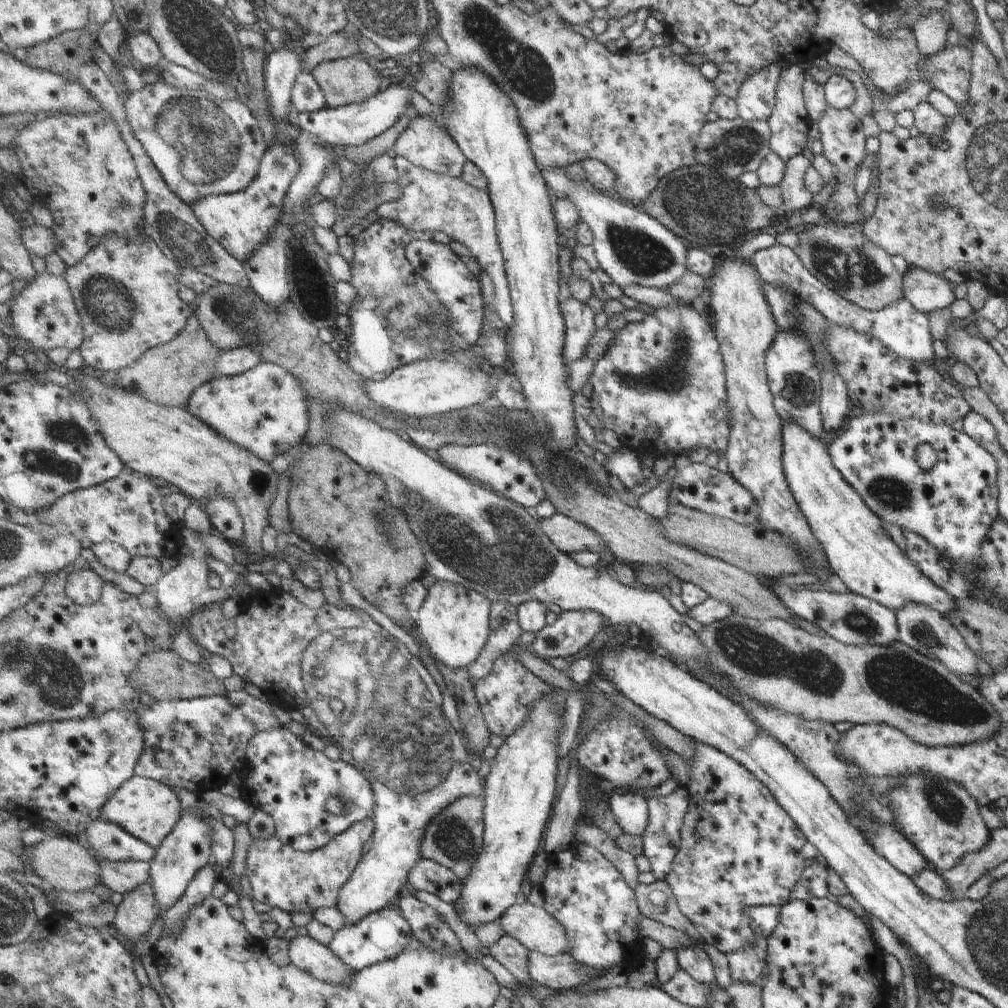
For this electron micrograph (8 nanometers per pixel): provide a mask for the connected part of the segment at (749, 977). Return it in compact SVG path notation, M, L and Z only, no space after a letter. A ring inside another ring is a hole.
M753 936L751 946L745 946L737 952L727 954L731 981L745 982L745 984L757 983L763 968L765 951L765 938L763 936Z

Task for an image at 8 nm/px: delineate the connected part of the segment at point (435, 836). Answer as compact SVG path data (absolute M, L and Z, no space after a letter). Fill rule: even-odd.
M459 798L439 816L435 816L427 826L425 838L421 842L421 854L424 858L435 860L437 864L453 870L461 880L465 880L485 848L485 830L485 798Z

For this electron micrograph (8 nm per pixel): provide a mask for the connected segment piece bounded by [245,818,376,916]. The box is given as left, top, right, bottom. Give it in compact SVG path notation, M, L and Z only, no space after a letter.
M367 818L363 822L353 824L347 832L332 838L325 848L313 850L313 852L298 851L296 847L287 846L274 834L268 840L254 840L248 848L246 856L246 876L252 887L251 899L261 908L280 908L288 914L304 912L313 916L319 908L336 908L341 889L353 876L357 866L363 858L362 848L374 835L376 822L373 818Z

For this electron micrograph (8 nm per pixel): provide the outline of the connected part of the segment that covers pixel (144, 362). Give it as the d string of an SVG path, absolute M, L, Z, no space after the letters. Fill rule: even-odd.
M193 316L189 318L187 326L181 331L181 334L174 338L169 344L159 345L151 350L147 351L147 354L137 360L133 366L125 367L116 371L104 371L100 377L101 382L109 388L125 388L125 390L136 391L137 394L143 395L147 400L155 402L155 404L161 404L161 406L171 407L185 407L185 404L189 402L191 394L203 386L206 382L215 378L215 362L217 358L223 354L223 350L219 350L205 334L205 330L199 324L199 318Z

